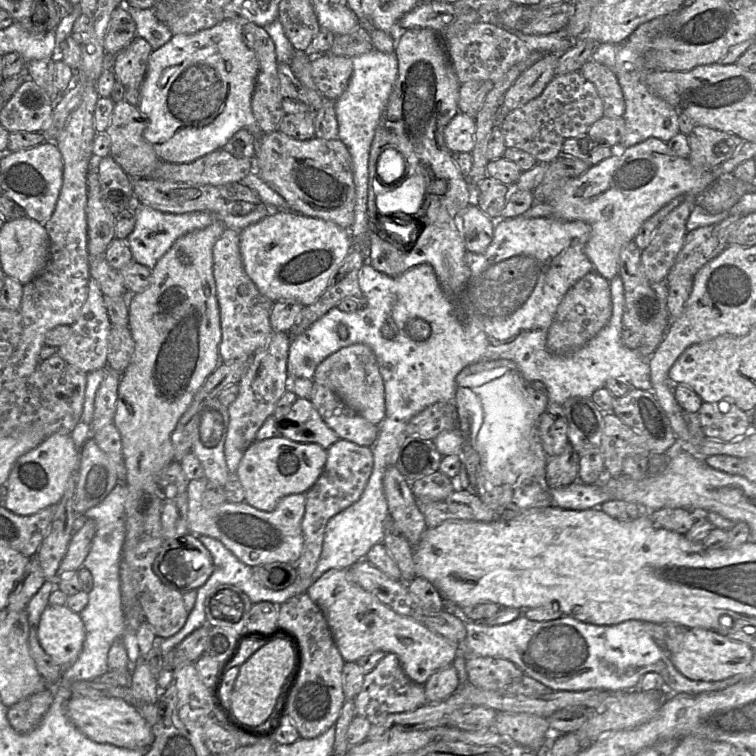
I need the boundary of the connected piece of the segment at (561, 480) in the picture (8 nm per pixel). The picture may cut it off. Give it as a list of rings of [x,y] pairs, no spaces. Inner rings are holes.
[[[568,443],[564,452],[548,458],[546,483],[551,489],[567,487],[578,481],[579,455]]]

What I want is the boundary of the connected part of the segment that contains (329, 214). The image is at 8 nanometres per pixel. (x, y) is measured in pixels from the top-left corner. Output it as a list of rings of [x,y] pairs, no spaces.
[[[278,130],[269,134],[262,133],[255,142],[257,174],[286,201],[286,206],[294,213],[333,222],[350,230],[354,222],[356,190],[353,177],[352,159],[347,146],[338,138],[322,139],[312,137],[296,140]]]

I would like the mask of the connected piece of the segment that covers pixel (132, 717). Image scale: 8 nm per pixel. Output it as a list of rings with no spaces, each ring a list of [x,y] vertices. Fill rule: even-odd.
[[[71,696],[66,705],[67,715],[73,725],[90,740],[127,749],[150,747],[154,741],[152,727],[139,710],[121,698],[103,697],[92,699]]]

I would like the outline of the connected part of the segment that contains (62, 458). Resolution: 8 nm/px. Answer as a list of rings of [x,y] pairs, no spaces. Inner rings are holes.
[[[53,434],[16,461],[5,484],[8,495],[4,507],[17,515],[28,516],[58,504],[69,478],[79,470],[80,449],[75,446],[71,435]]]

